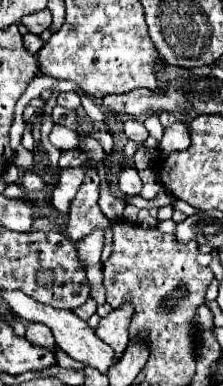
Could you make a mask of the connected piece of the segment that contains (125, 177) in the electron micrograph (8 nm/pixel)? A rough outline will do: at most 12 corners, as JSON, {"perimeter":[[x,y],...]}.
{"perimeter":[[131,165],[119,169],[119,189],[125,195],[141,193],[139,171]]}

